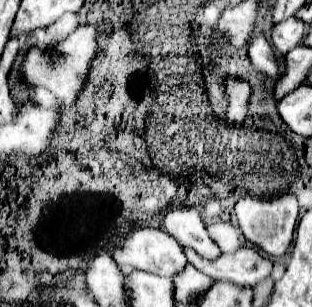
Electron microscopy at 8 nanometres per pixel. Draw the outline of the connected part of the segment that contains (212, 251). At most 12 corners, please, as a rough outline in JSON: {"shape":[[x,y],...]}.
{"shape":[[173,209],[163,229],[209,261],[223,255],[199,211]]}

